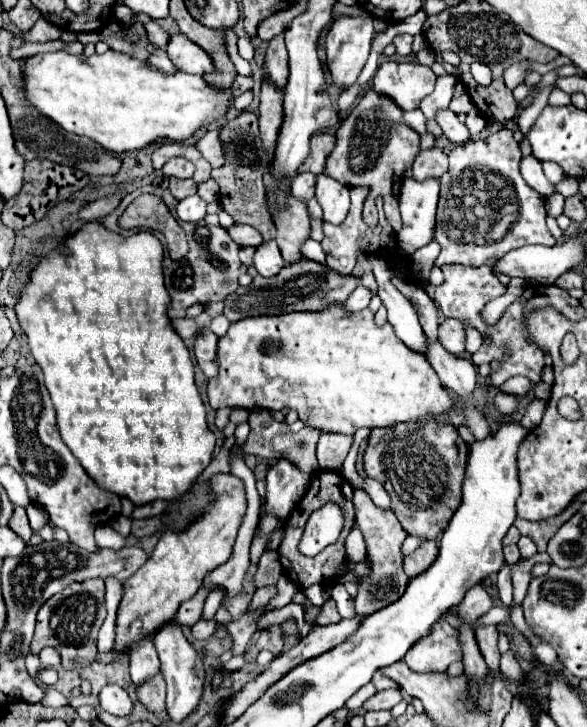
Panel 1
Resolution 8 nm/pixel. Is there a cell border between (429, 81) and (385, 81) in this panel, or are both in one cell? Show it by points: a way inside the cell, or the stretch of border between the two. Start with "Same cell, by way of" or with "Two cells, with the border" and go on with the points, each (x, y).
Same cell, by way of (387, 84)

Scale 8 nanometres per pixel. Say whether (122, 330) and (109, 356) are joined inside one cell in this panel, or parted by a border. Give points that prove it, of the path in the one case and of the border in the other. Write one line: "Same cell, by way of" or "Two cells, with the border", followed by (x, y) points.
Same cell, by way of (109, 352)

